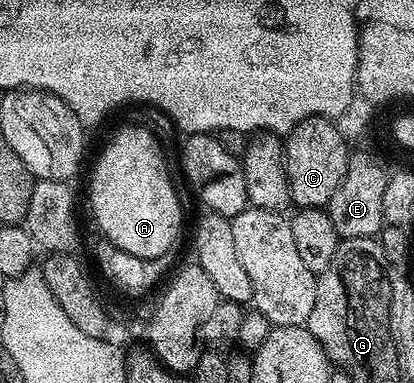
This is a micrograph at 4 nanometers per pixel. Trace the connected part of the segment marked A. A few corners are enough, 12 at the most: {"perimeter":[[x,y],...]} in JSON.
{"perimeter":[[123,127],[91,171],[106,242],[161,257],[183,207],[147,127]]}

